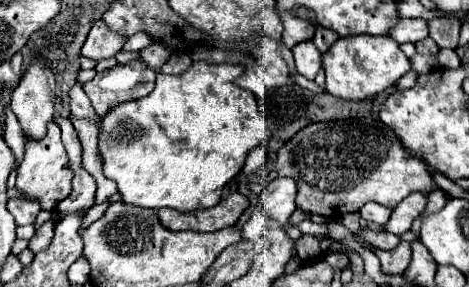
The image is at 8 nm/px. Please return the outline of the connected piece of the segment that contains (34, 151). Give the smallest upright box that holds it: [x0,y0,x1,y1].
[16,121,74,209]

